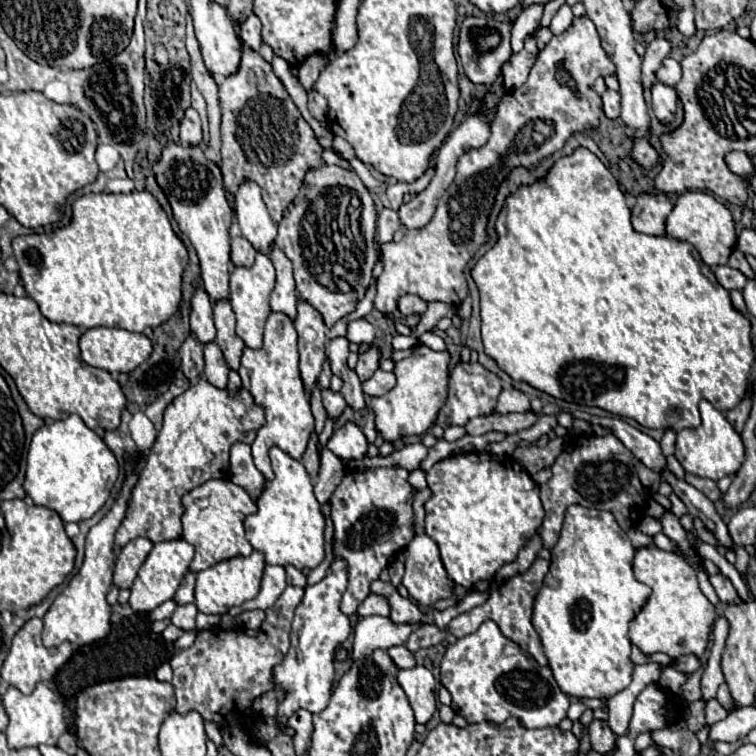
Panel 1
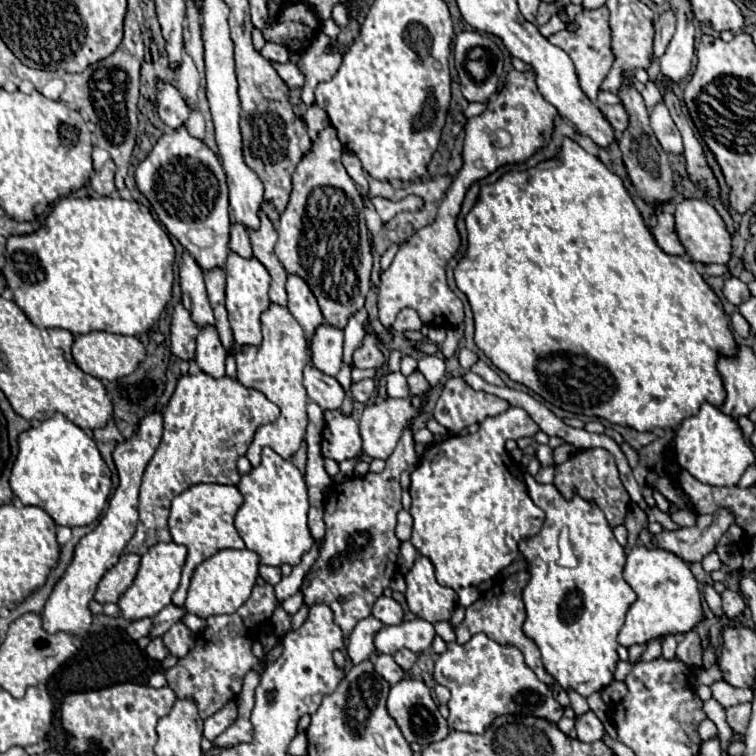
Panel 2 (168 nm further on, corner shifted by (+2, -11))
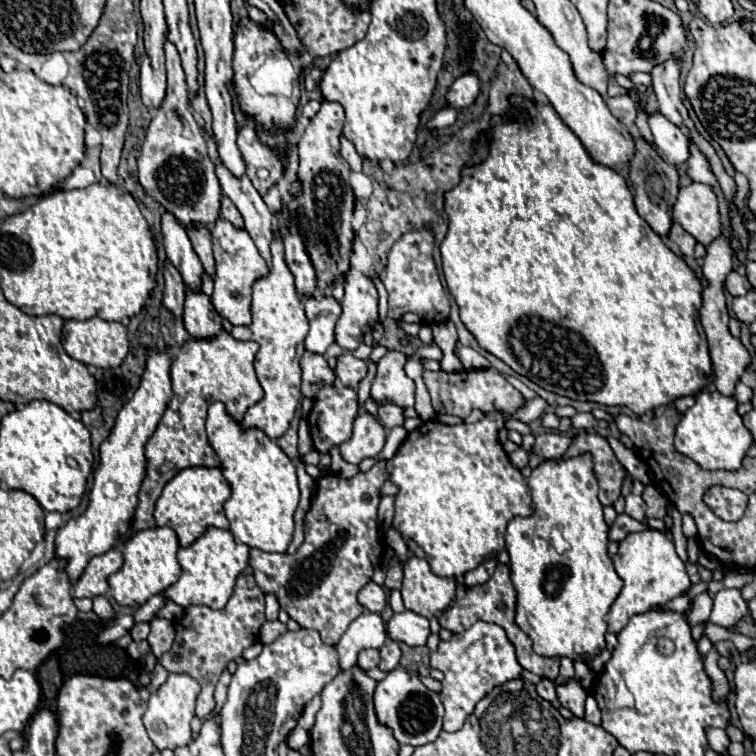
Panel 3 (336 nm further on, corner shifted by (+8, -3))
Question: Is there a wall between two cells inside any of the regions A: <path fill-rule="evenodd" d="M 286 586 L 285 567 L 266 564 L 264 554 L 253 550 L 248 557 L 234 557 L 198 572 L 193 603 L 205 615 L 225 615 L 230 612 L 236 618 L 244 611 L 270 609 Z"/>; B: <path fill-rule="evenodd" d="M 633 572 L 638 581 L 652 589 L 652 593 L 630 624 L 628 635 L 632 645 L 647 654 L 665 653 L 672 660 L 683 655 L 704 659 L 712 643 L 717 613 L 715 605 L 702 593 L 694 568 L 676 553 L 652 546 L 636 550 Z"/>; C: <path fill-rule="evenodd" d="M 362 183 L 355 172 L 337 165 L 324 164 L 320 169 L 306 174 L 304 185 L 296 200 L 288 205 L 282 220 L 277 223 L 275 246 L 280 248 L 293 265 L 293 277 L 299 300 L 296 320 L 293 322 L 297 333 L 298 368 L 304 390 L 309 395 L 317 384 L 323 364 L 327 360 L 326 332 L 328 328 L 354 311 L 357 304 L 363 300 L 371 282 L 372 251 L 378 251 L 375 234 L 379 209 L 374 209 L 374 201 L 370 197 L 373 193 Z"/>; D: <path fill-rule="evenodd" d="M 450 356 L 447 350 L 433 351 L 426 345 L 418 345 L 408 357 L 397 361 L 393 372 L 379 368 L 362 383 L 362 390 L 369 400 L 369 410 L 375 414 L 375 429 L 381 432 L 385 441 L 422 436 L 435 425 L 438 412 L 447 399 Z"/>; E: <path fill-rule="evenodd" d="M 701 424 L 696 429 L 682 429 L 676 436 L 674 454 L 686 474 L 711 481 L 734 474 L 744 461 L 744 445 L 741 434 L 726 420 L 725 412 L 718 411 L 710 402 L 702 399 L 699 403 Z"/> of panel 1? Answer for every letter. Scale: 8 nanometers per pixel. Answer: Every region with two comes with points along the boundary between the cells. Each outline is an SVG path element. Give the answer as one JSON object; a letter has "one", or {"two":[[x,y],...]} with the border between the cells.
{"A":{"two":[[266,564],[261,576],[259,591],[251,599],[245,600],[229,611]]},"B":"one","C":{"two":[[299,300],[309,304],[328,327]]},"D":{"two":[[393,371],[396,382],[390,390],[380,396],[368,399]]},"E":"one"}

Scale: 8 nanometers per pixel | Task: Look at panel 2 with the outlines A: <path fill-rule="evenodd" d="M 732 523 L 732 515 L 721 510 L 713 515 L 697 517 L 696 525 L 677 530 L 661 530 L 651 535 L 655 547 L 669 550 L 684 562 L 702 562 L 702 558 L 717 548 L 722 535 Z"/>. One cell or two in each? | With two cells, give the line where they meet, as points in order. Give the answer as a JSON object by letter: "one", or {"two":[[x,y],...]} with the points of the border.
{"A":"one"}

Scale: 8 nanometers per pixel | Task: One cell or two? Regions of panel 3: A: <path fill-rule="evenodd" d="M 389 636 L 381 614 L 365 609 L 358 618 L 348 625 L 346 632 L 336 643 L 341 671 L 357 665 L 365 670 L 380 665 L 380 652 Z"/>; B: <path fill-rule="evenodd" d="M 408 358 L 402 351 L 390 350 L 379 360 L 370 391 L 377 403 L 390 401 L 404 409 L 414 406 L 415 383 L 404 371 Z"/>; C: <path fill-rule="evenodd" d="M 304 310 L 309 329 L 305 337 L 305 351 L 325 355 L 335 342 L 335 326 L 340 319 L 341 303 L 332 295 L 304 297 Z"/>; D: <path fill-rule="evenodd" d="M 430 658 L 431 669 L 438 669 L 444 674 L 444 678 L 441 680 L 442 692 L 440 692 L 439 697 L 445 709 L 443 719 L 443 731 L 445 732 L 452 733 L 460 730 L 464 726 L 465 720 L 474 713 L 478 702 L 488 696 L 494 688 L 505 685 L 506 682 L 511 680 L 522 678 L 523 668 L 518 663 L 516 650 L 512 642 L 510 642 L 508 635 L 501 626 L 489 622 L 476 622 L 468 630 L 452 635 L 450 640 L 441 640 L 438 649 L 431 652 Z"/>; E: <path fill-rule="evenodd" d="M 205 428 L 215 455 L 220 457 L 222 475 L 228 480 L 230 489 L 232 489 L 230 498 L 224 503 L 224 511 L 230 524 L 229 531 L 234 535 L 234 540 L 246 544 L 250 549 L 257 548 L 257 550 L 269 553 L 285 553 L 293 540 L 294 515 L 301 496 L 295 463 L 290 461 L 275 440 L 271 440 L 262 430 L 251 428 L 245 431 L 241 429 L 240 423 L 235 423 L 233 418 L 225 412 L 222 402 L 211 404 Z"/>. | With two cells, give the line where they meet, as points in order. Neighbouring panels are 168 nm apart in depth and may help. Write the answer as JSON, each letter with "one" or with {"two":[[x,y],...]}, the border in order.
{"A":{"two":[[378,649],[363,649],[357,655],[357,664]]},"B":"one","C":"one","D":"one","E":"one"}

